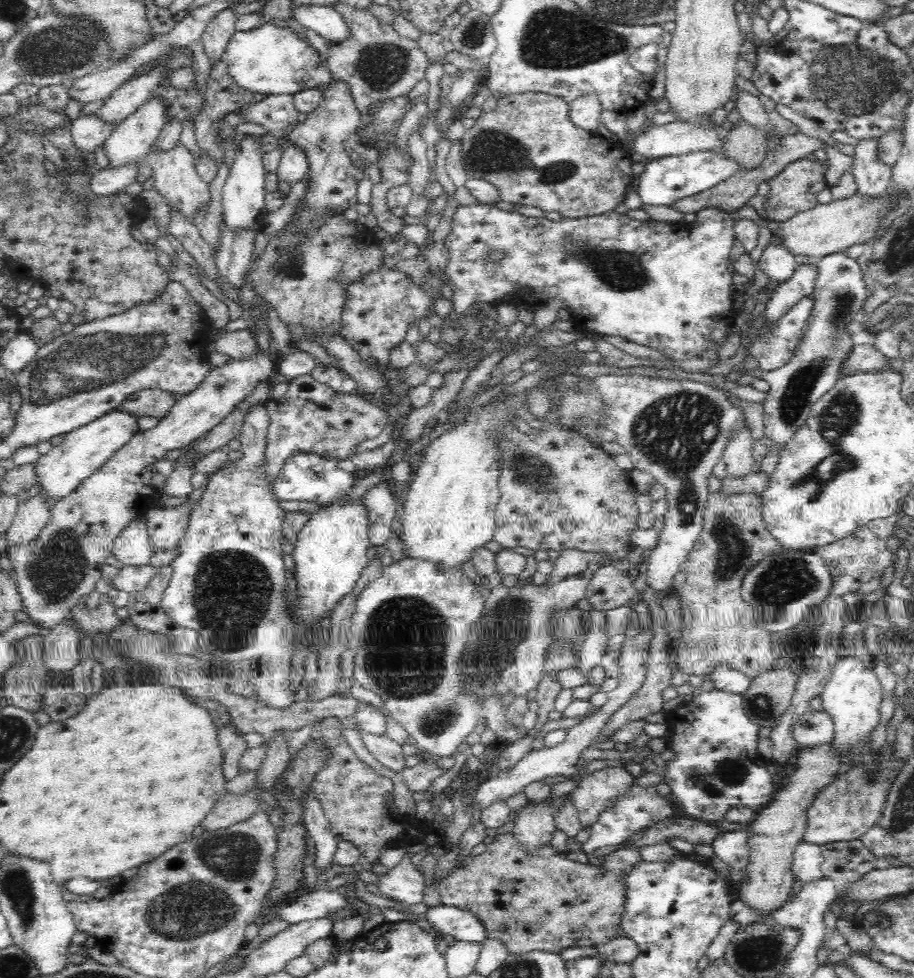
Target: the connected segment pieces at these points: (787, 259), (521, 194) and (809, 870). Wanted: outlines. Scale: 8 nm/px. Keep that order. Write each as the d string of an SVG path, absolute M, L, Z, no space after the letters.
M772 234L762 251L759 268L770 276L772 282L784 283L793 276L795 265L794 255L782 242L775 241Z
M522 93L510 94L509 97L498 98L496 107L490 112L482 112L481 116L476 119L472 128L466 130L462 138L462 161L466 172L467 180L480 178L490 182L499 193L499 198L504 202L509 202L523 207L536 207L543 211L558 212L564 218L585 218L594 215L605 214L614 211L616 204L623 202L624 196L628 193L628 184L634 176L632 173L632 160L629 152L622 150L622 146L615 138L602 138L593 132L582 130L581 127L574 126L569 117L569 104L562 101L561 98L554 97L551 94L544 93Z
M800 841L794 850L793 863L791 864L795 880L808 884L810 880L823 876L821 866L824 859L820 844Z

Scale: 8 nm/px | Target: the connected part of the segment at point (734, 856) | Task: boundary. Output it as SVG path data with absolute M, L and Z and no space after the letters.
M744 831L720 833L711 844L714 852L730 866L734 876L748 864L748 835Z

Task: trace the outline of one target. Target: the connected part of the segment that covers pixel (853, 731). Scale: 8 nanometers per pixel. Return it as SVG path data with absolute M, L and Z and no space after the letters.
M846 654L834 665L830 681L824 686L821 693L823 710L826 711L834 721L834 746L840 748L840 754L848 758L854 748L862 746L868 740L868 734L878 726L880 718L883 689L878 675L874 672L873 662L865 666L853 654Z

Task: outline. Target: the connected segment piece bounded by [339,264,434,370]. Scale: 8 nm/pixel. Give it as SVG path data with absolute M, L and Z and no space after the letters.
M384 264L374 272L368 272L362 280L348 284L339 333L368 365L384 369L391 350L404 340L408 326L418 322L418 318L432 314L432 310L434 306L428 294L424 294L418 285L410 284L404 273Z

